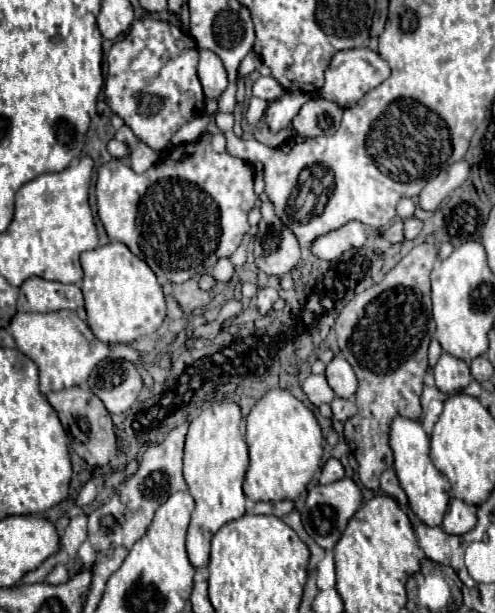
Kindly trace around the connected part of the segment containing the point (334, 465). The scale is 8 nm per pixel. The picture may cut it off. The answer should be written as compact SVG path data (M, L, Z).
M331 457L325 465L323 465L323 471L321 471L321 477L319 477L319 483L321 485L327 485L327 483L333 483L333 481L339 481L339 479L343 479L343 475L345 475L345 471L343 471L343 465L335 459L335 457Z

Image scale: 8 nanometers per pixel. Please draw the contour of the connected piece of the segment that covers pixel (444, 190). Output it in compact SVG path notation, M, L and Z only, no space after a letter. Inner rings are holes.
M461 159L455 165L449 165L445 171L441 171L435 179L431 179L423 191L419 193L419 205L425 211L435 211L437 205L459 185L463 185L463 181L467 181L471 171L471 165Z

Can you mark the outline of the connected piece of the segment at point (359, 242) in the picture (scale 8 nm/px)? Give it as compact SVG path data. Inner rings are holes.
M351 221L335 231L319 235L311 243L311 253L323 261L339 259L347 249L359 249L367 241L367 227L359 221Z

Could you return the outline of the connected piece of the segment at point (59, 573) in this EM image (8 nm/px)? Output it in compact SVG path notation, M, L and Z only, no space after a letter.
M55 565L55 567L53 567L53 571L47 575L47 583L51 583L51 585L57 585L57 583L63 583L63 581L67 581L67 577L69 577L69 573L67 573L65 565Z

